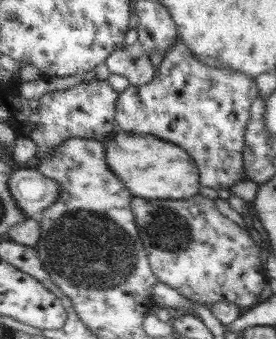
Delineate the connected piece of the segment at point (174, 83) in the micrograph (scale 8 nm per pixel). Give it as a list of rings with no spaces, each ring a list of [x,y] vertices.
[[[177,39],[170,50],[164,50],[158,73],[155,72],[153,80],[147,84],[129,85],[118,93],[114,120],[117,129],[124,132],[154,135],[182,148],[198,170],[199,186],[212,188],[224,195],[232,184],[245,179],[242,172],[242,145],[246,121],[250,116],[249,108],[256,96],[257,88],[252,77],[226,68],[207,68]]]

